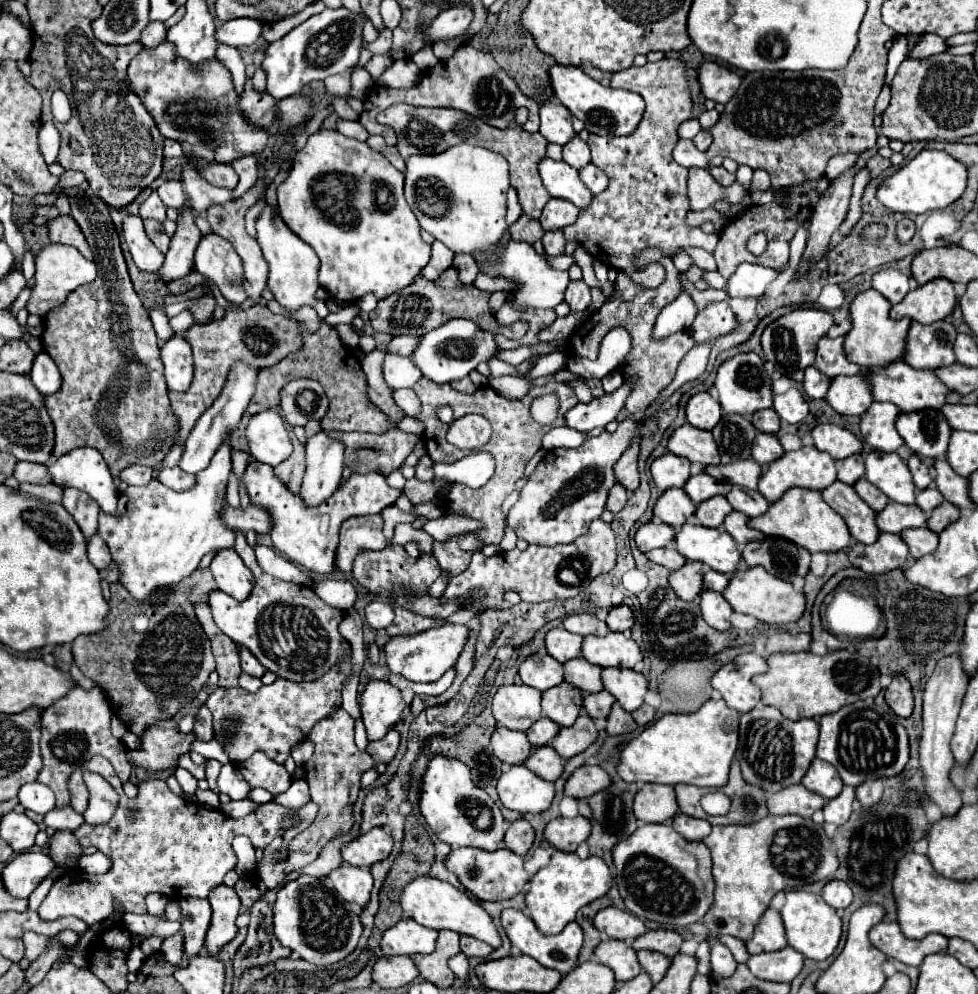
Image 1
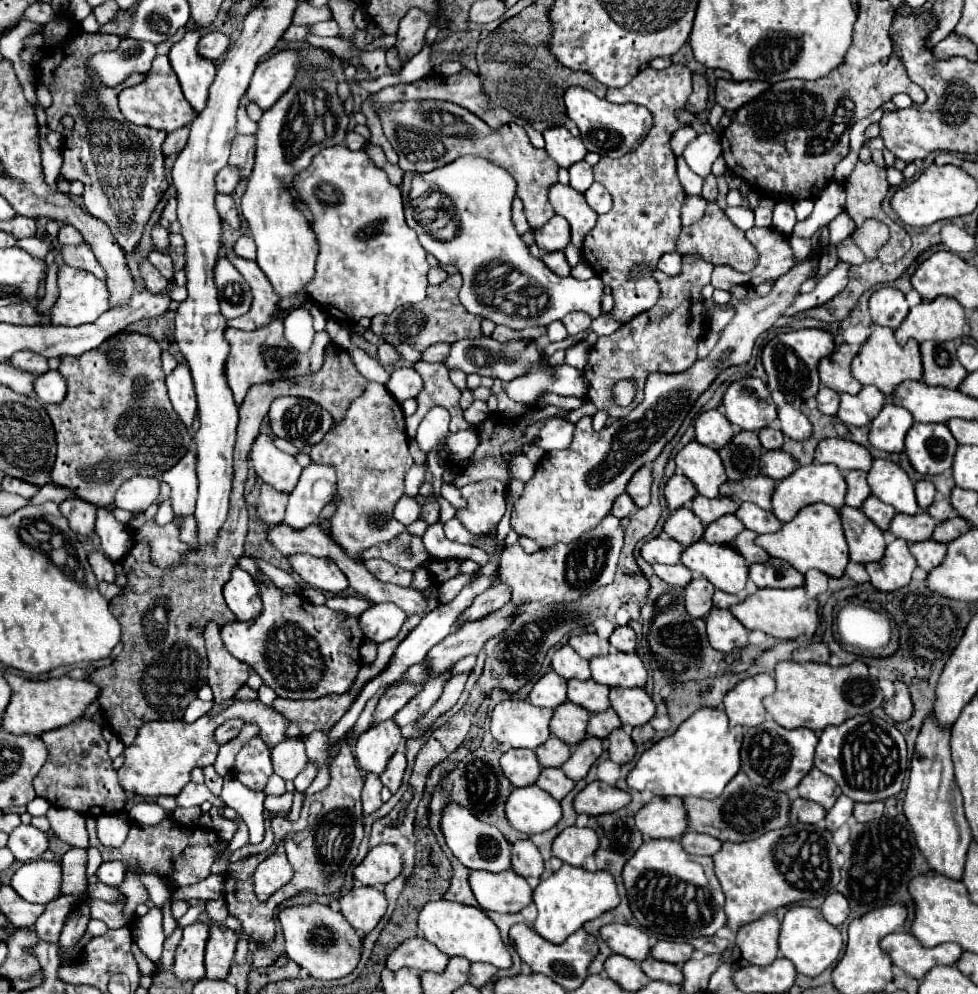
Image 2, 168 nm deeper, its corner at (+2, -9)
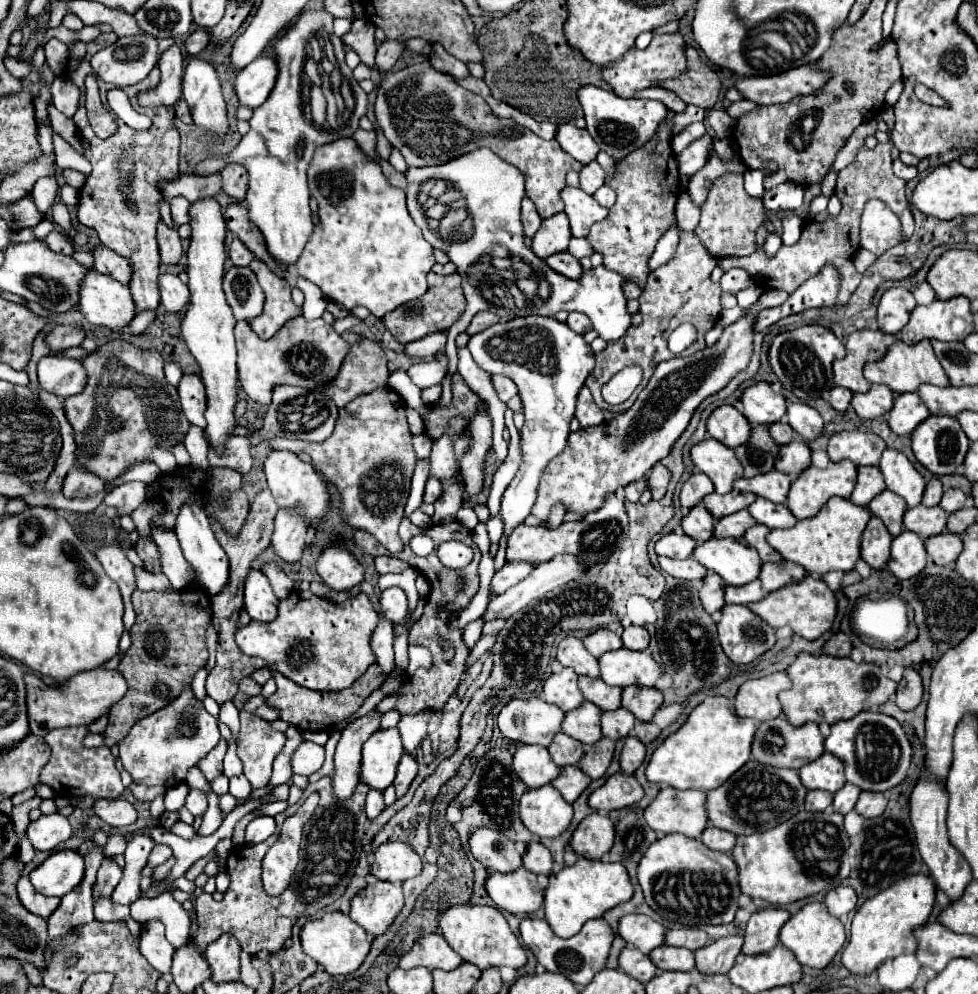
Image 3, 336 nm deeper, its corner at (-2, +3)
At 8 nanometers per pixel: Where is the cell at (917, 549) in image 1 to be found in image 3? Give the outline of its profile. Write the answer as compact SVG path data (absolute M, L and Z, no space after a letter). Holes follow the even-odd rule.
M942 532L938 536L930 536L928 540L924 540L926 552L932 558L934 564L946 566L952 564L960 552L962 552L962 540L958 534L950 534L950 532Z

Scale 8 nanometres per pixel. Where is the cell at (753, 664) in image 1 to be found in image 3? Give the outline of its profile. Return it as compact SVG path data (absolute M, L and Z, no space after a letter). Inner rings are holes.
M772 672L762 678L746 680L736 694L736 712L760 722L782 716L778 692L786 688L790 688L786 672Z

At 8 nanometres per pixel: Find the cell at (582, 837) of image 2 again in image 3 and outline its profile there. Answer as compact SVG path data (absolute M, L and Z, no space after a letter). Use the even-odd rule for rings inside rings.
M592 812L570 836L570 848L584 858L602 858L614 842L614 824L608 816Z

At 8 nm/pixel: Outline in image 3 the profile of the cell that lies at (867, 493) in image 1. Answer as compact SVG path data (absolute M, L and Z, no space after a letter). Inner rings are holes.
M884 490L882 494L878 494L878 498L874 498L870 502L868 508L870 508L872 514L876 514L886 524L886 528L892 536L902 532L902 516L906 512L904 498L896 496L890 490Z

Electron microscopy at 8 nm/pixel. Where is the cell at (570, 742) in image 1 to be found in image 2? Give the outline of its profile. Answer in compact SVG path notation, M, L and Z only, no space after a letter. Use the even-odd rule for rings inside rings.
M588 736L586 742L582 742L582 746L576 746L576 748L572 750L572 756L568 758L566 766L562 766L564 774L566 774L570 780L574 780L574 782L584 780L584 778L588 776L590 766L600 758L602 752L604 752L602 740Z

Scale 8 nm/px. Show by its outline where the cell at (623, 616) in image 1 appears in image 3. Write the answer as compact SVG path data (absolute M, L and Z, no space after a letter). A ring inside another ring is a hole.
M626 626L622 632L622 642L630 650L644 650L648 646L650 634L642 626Z

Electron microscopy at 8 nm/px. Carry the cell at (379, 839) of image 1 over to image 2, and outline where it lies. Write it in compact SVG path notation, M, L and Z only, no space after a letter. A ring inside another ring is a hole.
M390 844L372 848L362 860L362 864L354 868L354 878L364 886L386 886L400 874L402 874L402 856Z

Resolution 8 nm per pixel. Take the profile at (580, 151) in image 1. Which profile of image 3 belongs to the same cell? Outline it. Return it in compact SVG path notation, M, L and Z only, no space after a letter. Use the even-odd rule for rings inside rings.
M596 160L590 162L590 164L584 164L582 170L580 170L580 188L588 194L594 194L602 184L604 184L602 166Z

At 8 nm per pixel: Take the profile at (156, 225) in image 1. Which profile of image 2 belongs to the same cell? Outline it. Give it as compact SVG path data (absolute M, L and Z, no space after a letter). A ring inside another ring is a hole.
M154 250L148 258L150 258L150 262L160 270L160 274L162 274L164 278L168 278L168 280L172 280L172 278L174 278L172 260L170 260L170 256L168 256L168 254L164 254L164 252L160 252L160 250Z

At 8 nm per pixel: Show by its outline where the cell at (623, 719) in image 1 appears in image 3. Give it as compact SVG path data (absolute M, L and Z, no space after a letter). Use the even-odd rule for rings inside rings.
M626 736L624 738L624 748L620 754L620 766L626 774L634 774L634 770L644 762L646 758L646 748L636 736Z

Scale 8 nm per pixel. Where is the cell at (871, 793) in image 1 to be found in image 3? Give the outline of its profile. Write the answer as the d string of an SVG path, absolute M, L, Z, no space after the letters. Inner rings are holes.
M862 792L858 802L856 802L856 812L862 814L864 818L876 818L878 814L884 812L888 804L886 794L882 792Z

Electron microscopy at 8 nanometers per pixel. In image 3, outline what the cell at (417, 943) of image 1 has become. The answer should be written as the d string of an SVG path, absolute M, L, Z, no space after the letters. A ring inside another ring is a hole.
M424 934L420 936L412 950L400 956L400 968L410 970L414 966L424 966L428 970L454 970L462 964L460 954L456 954L440 934Z

